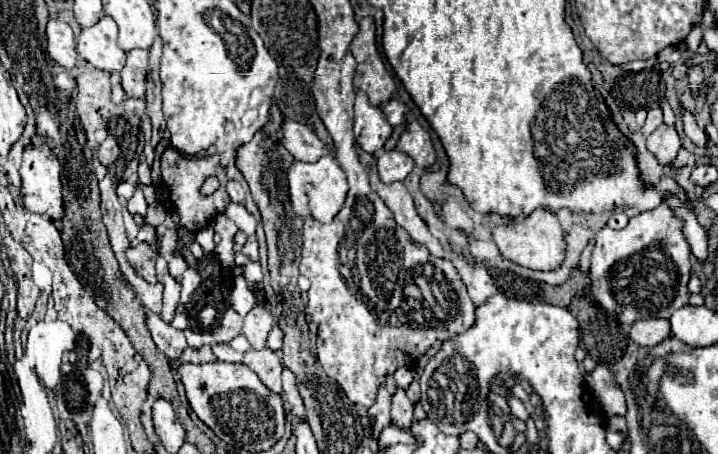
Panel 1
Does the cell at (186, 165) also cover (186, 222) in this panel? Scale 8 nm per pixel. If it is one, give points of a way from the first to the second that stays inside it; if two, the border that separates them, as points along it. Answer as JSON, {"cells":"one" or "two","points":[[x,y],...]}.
{"cells":"one","points":[[184,193]]}

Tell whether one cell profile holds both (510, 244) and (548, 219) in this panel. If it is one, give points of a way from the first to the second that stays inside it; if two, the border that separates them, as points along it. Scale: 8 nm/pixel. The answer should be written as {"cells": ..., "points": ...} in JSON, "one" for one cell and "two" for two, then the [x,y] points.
{"cells":"one","points":[[530,238]]}

